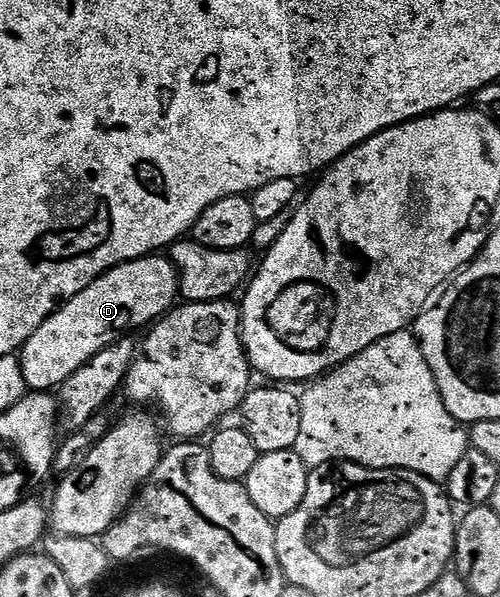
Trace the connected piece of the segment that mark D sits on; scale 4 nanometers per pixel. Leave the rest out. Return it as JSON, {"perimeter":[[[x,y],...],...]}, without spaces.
{"perimeter":[[[165,255],[142,256],[139,260],[129,260],[127,264],[110,269],[90,283],[80,294],[66,301],[57,312],[52,313],[36,330],[36,334],[32,334],[32,338],[28,338],[28,342],[22,345],[20,361],[27,389],[31,392],[50,392],[57,389],[68,377],[76,374],[76,370],[80,370],[84,362],[100,354],[104,346],[130,334],[133,328],[145,329],[161,320],[171,308],[175,307],[179,296],[178,271]]]}

